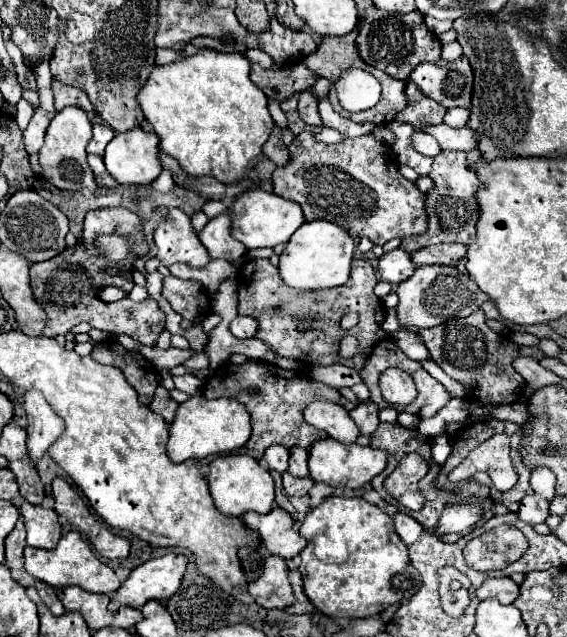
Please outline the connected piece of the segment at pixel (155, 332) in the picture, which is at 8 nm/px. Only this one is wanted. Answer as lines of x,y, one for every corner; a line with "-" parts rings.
81,239
77,245
63,249
63,253
55,255
51,261
33,263
31,265
31,287
35,293
35,299
39,299
39,305
47,313
47,325
43,329
45,337
57,337
67,335
77,323
87,321
91,327
113,333
113,335
129,335
141,345
153,347
159,339
159,333
165,329
165,313
159,309
158,303
149,298
139,303
125,299
119,299
115,303
107,303
99,297
99,291
115,285
121,287
125,293
133,289
133,283
123,277
123,269
117,271
117,275
109,275
111,261
101,259
93,245
85,239

